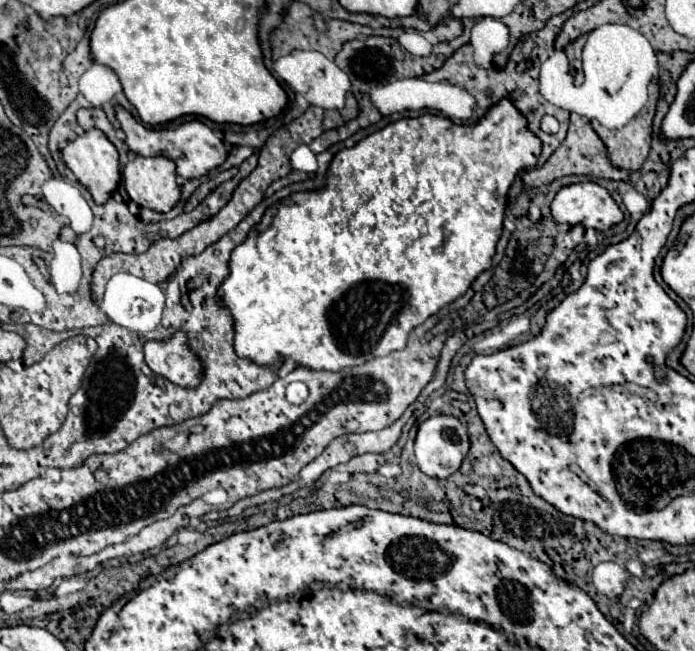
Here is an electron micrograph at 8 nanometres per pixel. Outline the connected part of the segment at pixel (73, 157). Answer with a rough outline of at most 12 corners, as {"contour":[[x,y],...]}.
{"contour":[[100,129],[70,141],[64,163],[102,205],[118,187],[118,151]]}

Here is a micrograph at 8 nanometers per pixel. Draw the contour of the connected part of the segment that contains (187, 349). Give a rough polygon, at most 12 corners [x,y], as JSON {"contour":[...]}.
{"contour":[[184,331],[148,341],[148,367],[178,387],[204,379]]}

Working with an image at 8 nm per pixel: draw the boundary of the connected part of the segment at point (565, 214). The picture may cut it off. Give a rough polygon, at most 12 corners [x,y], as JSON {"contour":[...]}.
{"contour":[[594,181],[558,193],[556,223],[608,229],[624,215]]}

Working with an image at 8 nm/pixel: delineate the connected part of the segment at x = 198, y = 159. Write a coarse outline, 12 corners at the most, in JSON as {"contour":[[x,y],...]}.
{"contour":[[124,107],[116,119],[130,151],[166,157],[184,179],[224,163],[222,139],[200,121],[144,127]]}

